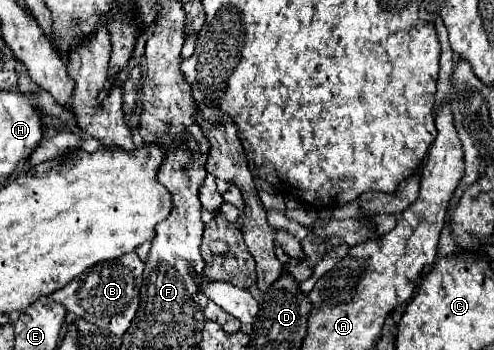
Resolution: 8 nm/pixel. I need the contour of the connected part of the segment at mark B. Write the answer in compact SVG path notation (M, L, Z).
M129 252L121 258L99 262L69 282L65 288L51 294L55 302L61 302L65 310L77 318L93 322L101 328L107 328L113 334L125 334L137 308L139 308L139 290L141 290L143 262L137 252Z

